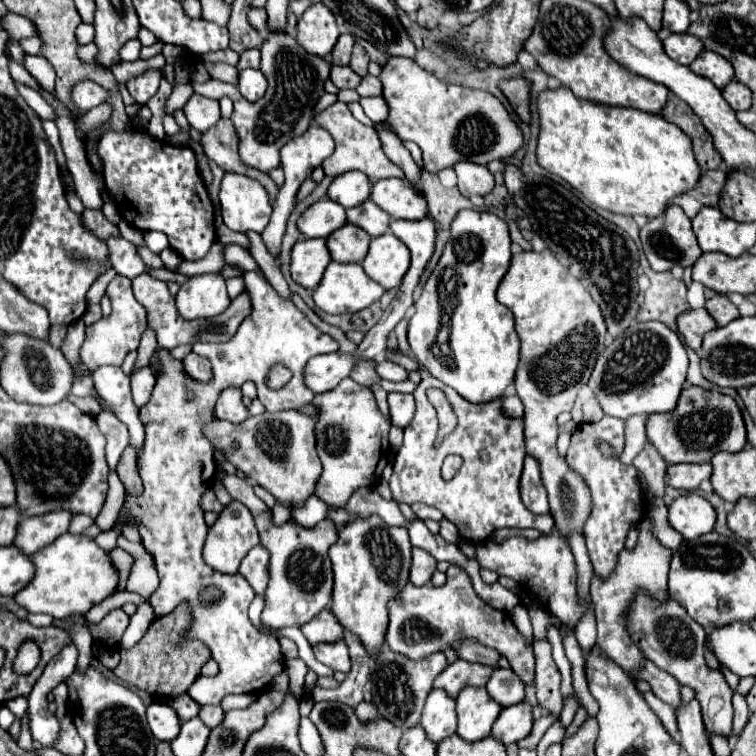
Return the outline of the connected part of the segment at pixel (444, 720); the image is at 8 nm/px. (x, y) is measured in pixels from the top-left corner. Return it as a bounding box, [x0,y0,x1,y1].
[421,688,457,742]

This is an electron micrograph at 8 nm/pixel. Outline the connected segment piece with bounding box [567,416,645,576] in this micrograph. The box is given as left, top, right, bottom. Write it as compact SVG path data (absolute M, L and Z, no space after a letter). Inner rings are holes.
M605 416L599 422L581 424L573 432L573 440L567 450L567 462L573 466L573 470L585 480L585 484L591 490L593 506L583 526L583 536L587 540L589 558L599 576L607 576L613 570L613 564L617 564L617 554L625 546L629 528L641 520L645 508L641 498L641 488L637 482L637 468L633 464L623 464L619 460L623 448L625 448L625 420L613 420L611 416ZM601 436L611 436L613 458L605 458L601 454L597 446Z

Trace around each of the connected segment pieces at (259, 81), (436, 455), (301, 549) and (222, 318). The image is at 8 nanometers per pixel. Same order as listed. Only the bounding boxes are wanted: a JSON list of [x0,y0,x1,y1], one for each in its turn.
[[239,70,267,102],[391,374,554,542],[217,474,337,628],[131,272,251,348]]

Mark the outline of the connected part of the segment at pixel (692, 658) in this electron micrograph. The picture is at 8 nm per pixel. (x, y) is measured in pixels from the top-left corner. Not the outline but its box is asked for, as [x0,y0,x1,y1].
[627,592,733,736]

